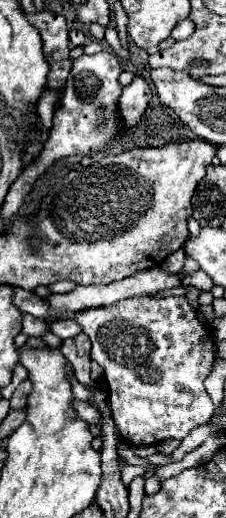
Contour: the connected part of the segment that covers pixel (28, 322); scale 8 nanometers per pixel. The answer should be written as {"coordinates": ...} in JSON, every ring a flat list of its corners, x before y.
{"coordinates":[[22,315,22,333,26,333,28,337,42,337,48,333,48,325,32,315]]}

